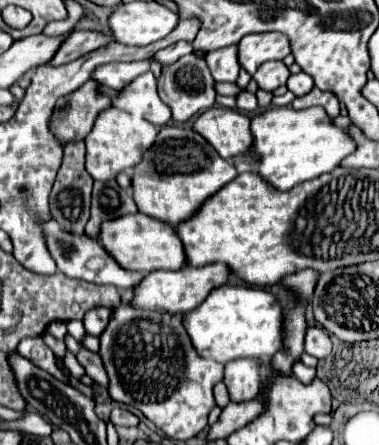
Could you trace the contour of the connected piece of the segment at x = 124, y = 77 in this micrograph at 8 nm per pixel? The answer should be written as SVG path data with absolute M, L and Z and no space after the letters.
M149 59L143 61L133 61L133 63L107 63L95 69L93 79L97 79L103 87L109 87L109 93L119 91L119 87L127 87L127 83L131 83L131 79L147 73L151 67Z

